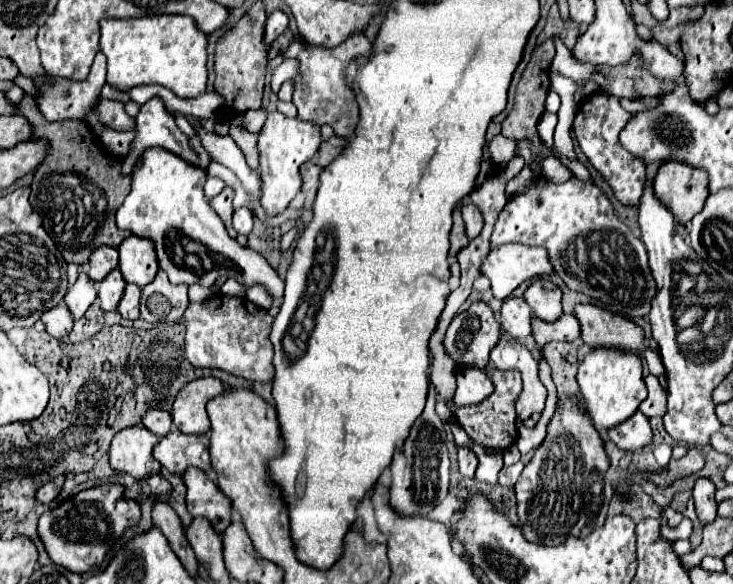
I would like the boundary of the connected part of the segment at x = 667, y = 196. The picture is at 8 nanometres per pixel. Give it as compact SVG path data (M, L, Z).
M665 161L655 177L655 195L669 207L677 223L687 223L701 211L709 195L709 177L703 169L695 169L681 161Z

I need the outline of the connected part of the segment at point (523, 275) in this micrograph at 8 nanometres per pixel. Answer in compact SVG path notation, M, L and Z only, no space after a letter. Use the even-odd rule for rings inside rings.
M499 245L483 259L481 273L491 281L495 299L507 299L523 281L553 273L543 247Z

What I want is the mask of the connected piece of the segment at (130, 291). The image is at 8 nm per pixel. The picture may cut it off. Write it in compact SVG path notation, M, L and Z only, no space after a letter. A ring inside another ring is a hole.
M127 285L125 293L123 293L123 299L119 301L117 311L125 319L133 319L133 321L139 319L139 299L141 299L141 289L133 287L133 285Z

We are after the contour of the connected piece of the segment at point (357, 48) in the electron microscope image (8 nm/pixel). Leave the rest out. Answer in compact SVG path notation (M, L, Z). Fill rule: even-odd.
M363 33L349 35L349 39L345 39L341 45L333 49L313 47L309 43L303 43L301 39L291 39L289 47L285 49L285 59L297 59L299 63L297 75L293 77L293 103L297 107L297 117L303 121L311 121L319 127L331 125L337 137L353 137L359 111L353 93L347 89L347 83L343 83L343 71L353 57L369 55L369 51L371 41Z

